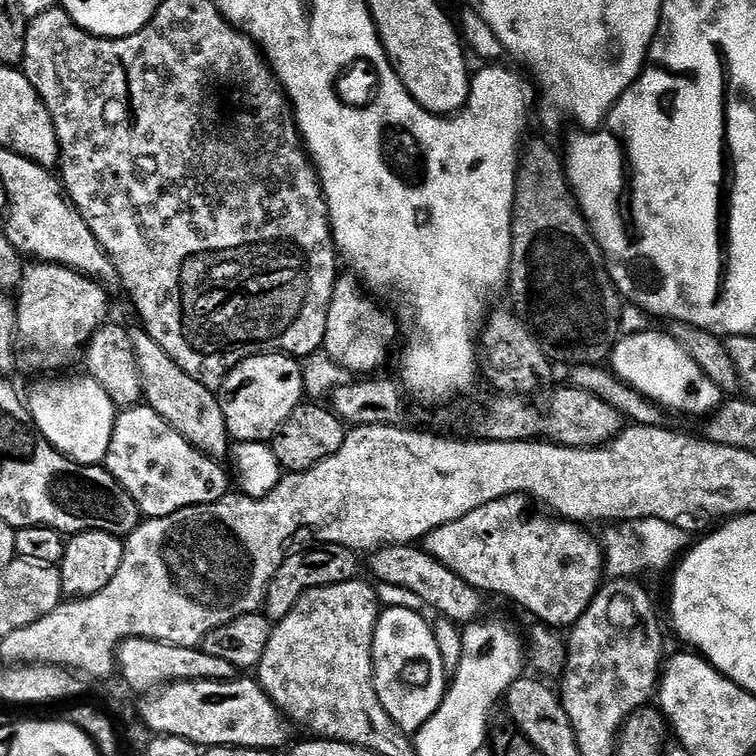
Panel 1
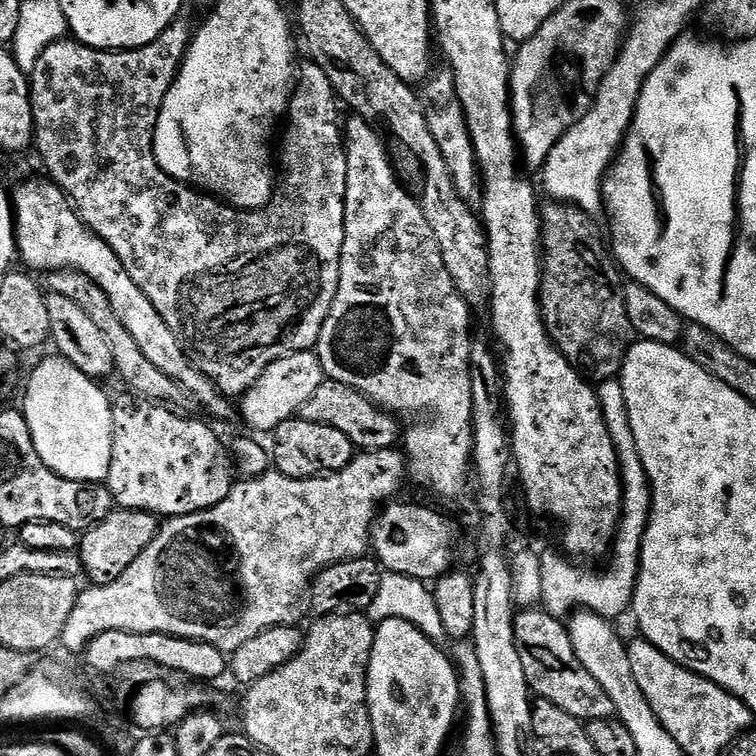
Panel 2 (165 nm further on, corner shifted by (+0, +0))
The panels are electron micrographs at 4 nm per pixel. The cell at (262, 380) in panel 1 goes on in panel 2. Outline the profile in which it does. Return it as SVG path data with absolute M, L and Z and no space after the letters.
M315 351L292 352L280 360L264 367L260 377L244 393L238 404L238 412L244 415L244 420L252 428L264 434L270 434L282 422L293 419L306 402L314 395L314 390L324 384L326 377L320 359Z

